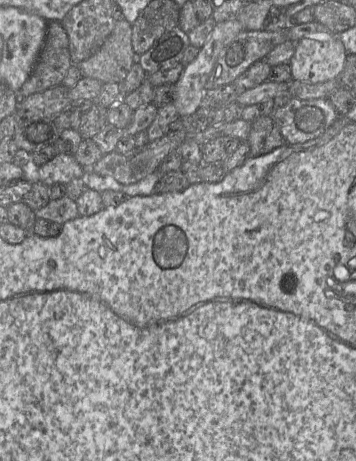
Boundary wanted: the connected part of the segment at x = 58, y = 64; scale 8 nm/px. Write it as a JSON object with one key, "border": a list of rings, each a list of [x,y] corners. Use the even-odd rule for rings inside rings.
{"border":[[[57,20],[48,21],[43,47],[32,72],[18,91],[18,101],[30,94],[61,85],[72,64],[65,29]]]}

